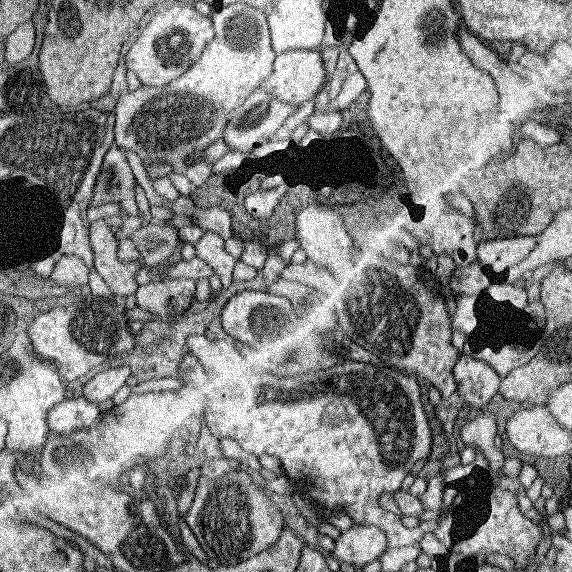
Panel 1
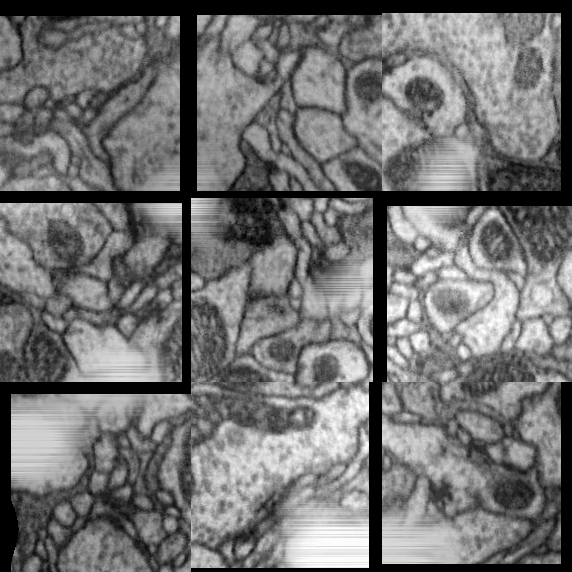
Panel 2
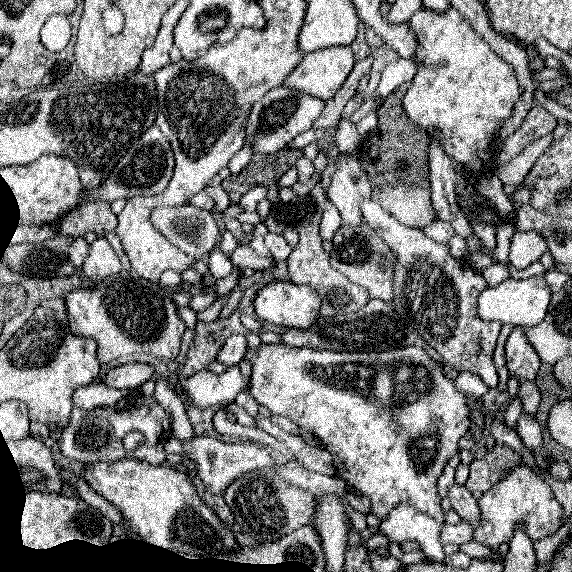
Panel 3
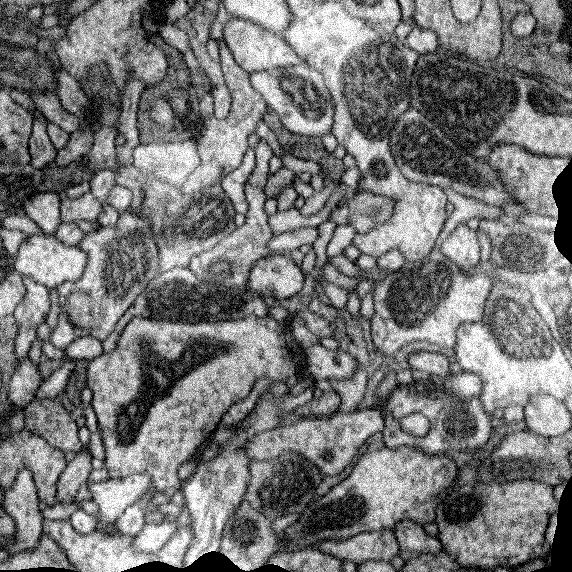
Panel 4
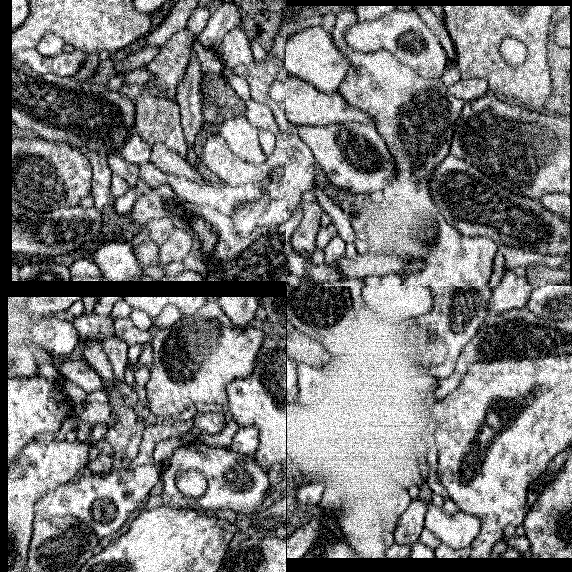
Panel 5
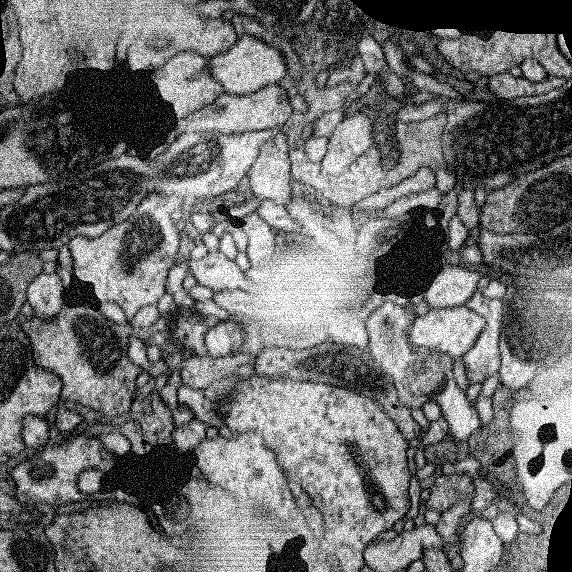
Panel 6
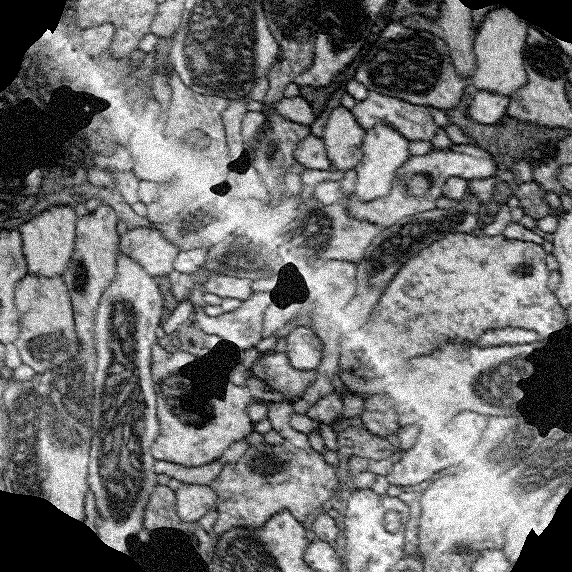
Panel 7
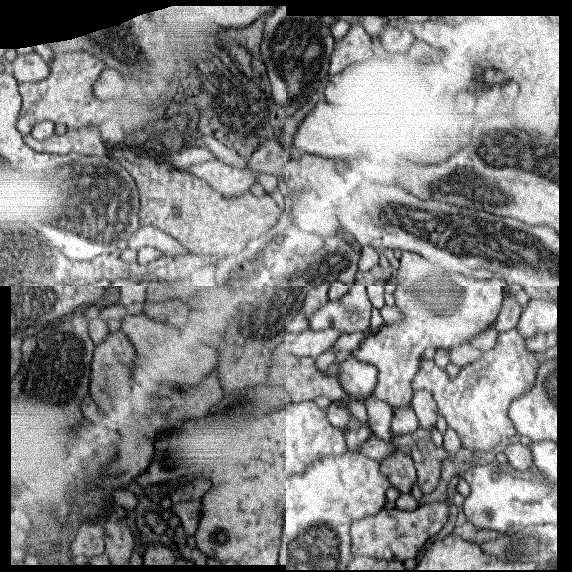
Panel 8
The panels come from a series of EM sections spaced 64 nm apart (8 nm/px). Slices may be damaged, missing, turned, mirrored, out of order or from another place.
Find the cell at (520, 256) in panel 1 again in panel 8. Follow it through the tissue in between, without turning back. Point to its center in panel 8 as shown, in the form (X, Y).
(156, 342)

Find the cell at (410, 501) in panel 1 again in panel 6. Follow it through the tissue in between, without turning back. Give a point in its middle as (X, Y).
(435, 563)

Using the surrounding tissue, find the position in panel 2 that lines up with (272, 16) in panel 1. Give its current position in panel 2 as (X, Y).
(338, 71)

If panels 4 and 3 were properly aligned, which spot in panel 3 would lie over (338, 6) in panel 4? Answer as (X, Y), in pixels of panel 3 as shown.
(237, 30)

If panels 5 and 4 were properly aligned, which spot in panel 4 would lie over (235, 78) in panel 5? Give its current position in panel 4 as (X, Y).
(175, 35)

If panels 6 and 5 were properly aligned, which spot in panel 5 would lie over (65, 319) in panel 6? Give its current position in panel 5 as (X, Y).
(221, 327)

